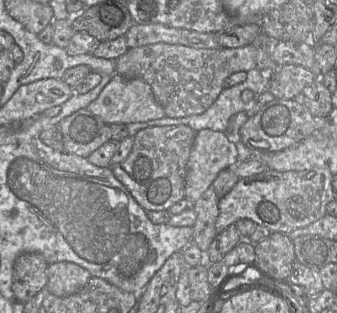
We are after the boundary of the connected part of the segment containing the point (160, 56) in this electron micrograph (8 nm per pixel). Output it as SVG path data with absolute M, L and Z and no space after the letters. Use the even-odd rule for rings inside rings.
M155 43L129 50L116 60L116 72L124 78L138 78L148 83L155 99L163 107L165 116L181 118L204 113L225 88L226 80L234 73L255 69L257 50L254 45L240 48L197 49L184 45Z

